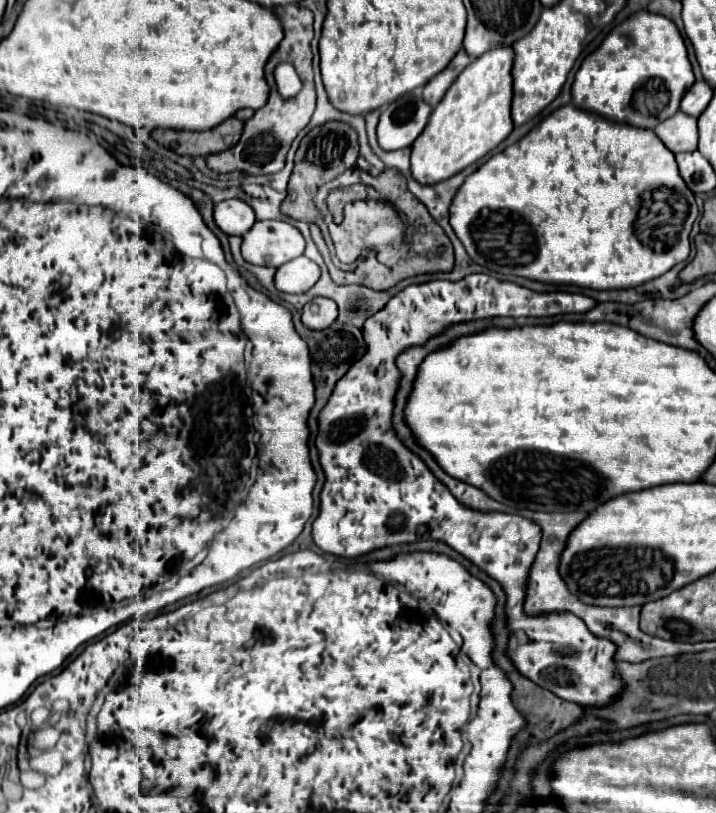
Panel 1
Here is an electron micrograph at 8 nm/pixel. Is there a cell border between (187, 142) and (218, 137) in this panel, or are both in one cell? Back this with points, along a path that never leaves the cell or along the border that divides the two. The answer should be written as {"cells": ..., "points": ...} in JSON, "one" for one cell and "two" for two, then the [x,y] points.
{"cells":"one","points":[[202,145]]}

